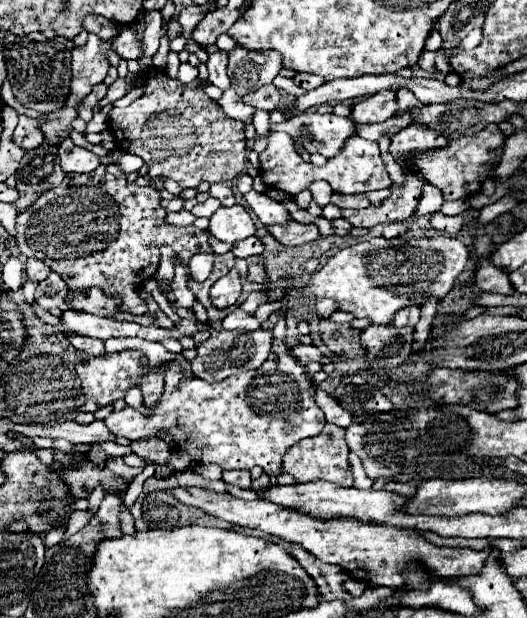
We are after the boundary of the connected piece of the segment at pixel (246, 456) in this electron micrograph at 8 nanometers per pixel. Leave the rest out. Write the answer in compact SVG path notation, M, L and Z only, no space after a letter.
M271 353L271 357L267 357L267 361L259 369L231 375L219 383L205 383L197 377L187 379L183 377L179 363L169 361L165 363L165 393L161 395L159 405L151 411L153 415L145 417L137 409L125 407L119 413L111 413L105 419L105 425L113 435L121 435L131 441L137 441L141 437L163 439L163 433L171 433L175 445L187 451L199 463L215 463L221 469L251 469L253 465L259 465L269 475L283 473L281 459L287 449L297 445L301 439L317 437L325 427L325 415L315 403L315 387L307 377L305 367L301 367L301 363L287 353Z

